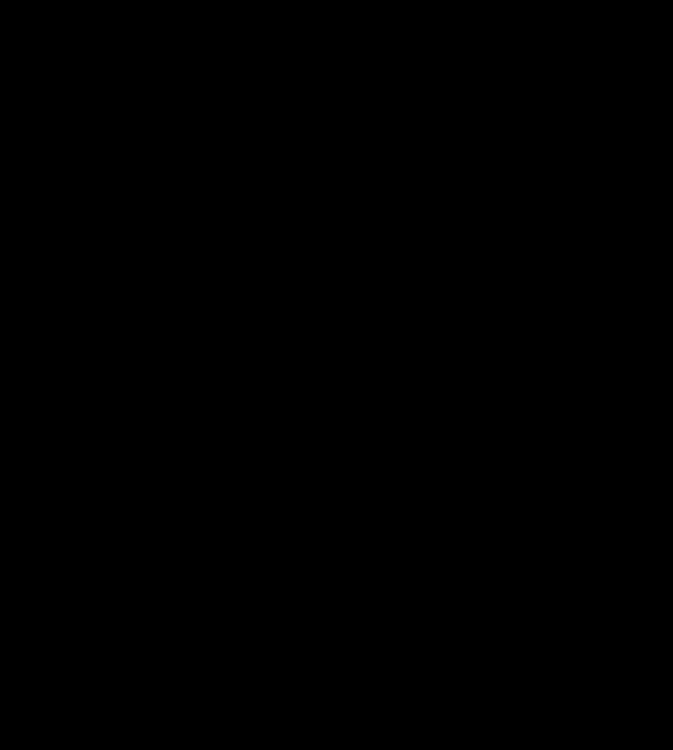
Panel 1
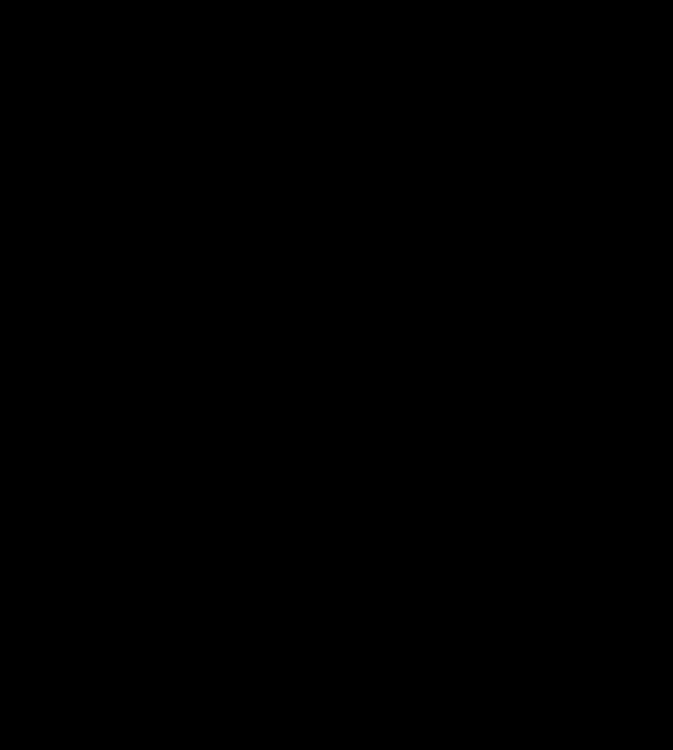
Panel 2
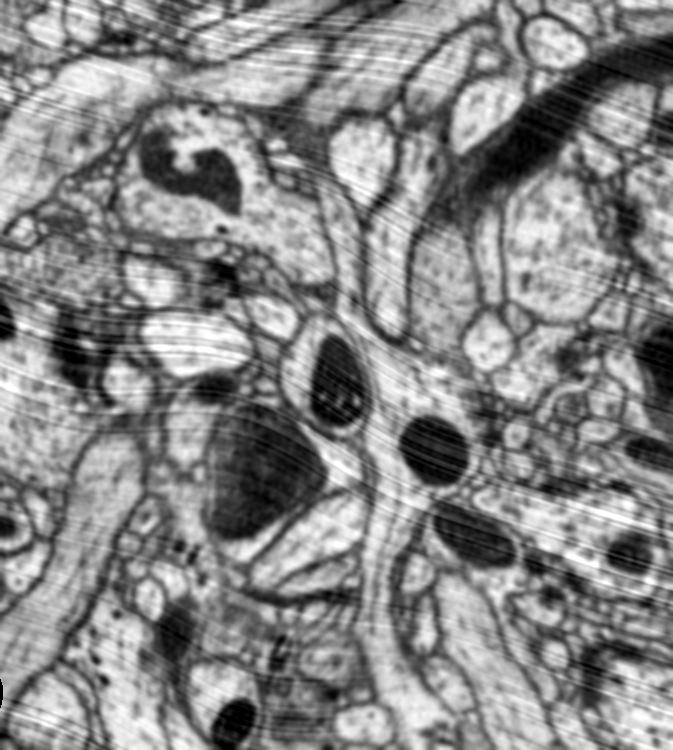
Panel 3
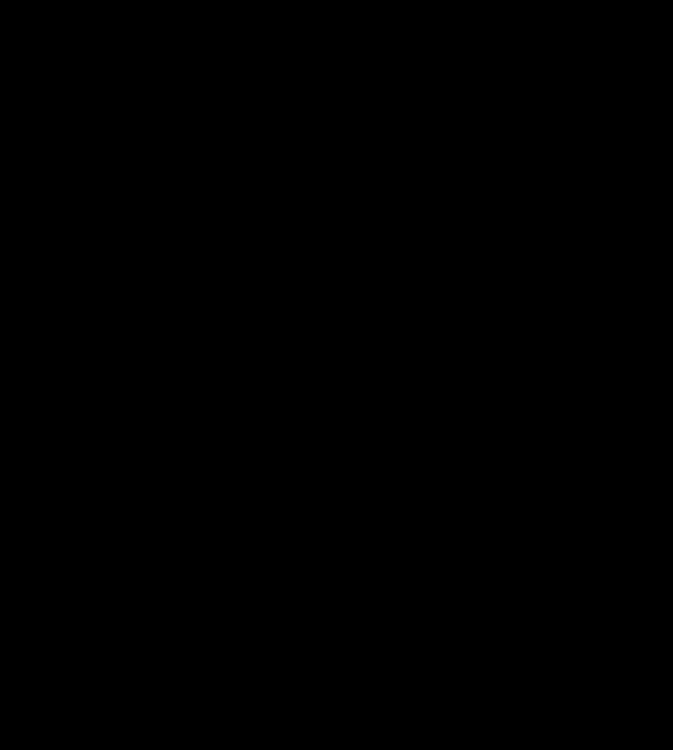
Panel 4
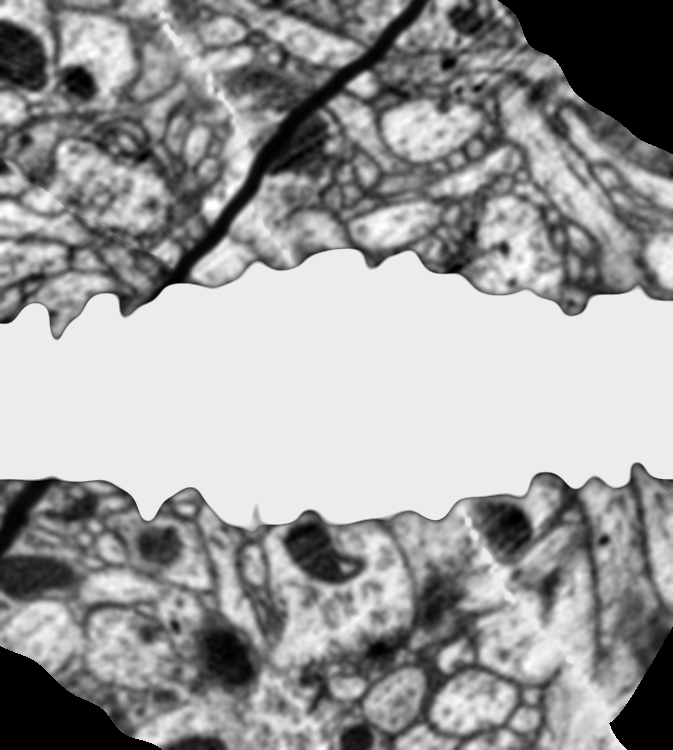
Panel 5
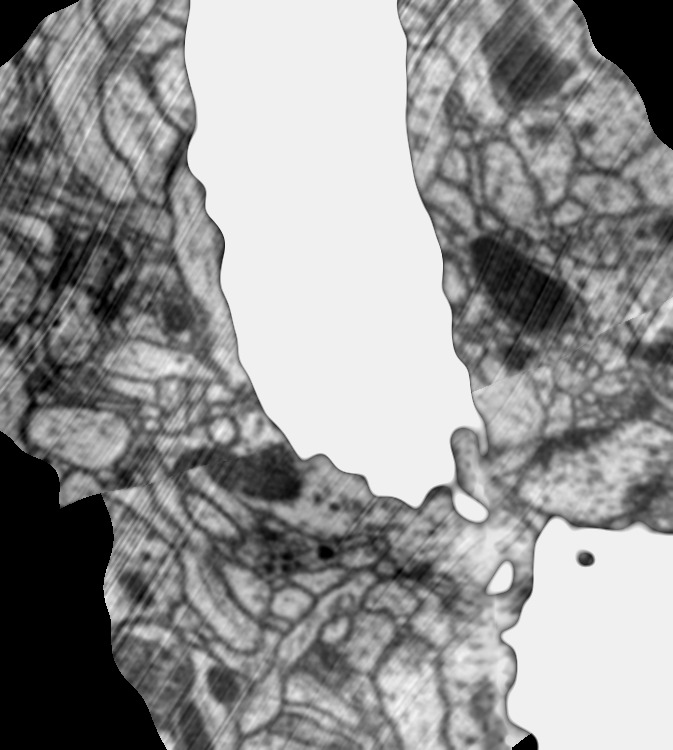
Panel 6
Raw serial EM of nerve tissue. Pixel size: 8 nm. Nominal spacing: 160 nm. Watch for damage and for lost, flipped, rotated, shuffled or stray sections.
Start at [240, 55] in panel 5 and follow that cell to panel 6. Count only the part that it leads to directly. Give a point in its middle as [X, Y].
[317, 583]

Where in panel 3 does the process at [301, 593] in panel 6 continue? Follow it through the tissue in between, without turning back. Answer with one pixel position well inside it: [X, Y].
[148, 598]

